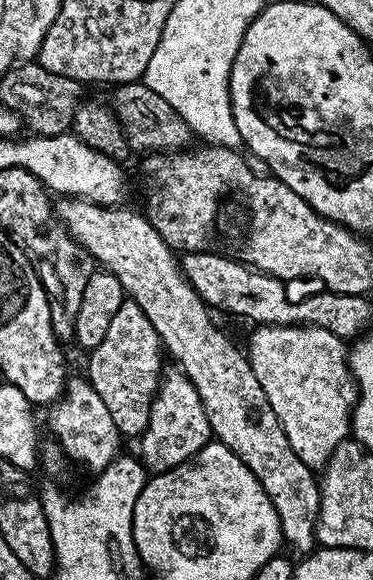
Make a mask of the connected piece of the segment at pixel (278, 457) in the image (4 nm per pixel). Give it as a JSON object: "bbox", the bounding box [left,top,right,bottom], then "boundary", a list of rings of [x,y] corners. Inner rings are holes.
{"bbox":[57,198,319,554],"boundary":[[[82,198],[58,201],[57,215],[71,237],[106,271],[121,282],[124,293],[141,306],[153,322],[166,355],[176,360],[178,367],[193,382],[209,418],[214,439],[229,446],[245,466],[261,482],[277,518],[281,522],[283,539],[306,554],[316,547],[315,523],[319,513],[319,481],[316,473],[297,458],[289,438],[253,374],[246,351],[239,348],[215,325],[212,309],[196,294],[183,275],[176,253],[153,230],[142,211],[130,212],[124,206],[93,204]]]}

